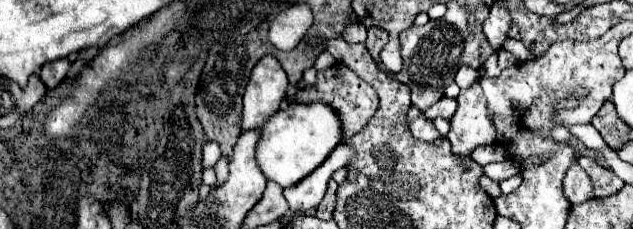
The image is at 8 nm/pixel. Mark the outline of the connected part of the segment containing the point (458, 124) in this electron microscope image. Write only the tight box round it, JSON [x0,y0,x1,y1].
[447,81,497,157]

